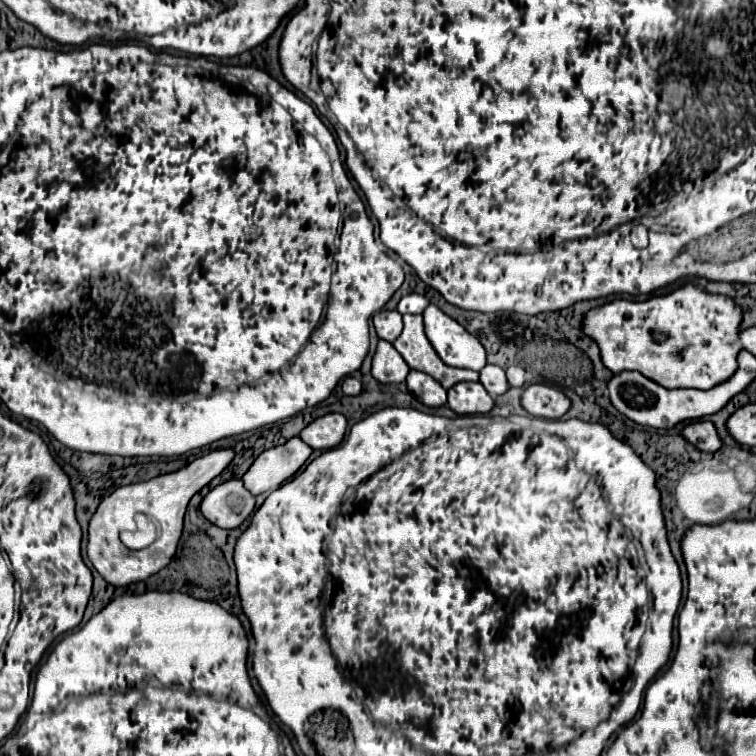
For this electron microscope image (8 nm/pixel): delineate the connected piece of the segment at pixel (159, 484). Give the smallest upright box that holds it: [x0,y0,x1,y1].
[87,446,235,586]

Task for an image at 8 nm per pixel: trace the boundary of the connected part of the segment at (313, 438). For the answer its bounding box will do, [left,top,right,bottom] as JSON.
[301,412,347,450]

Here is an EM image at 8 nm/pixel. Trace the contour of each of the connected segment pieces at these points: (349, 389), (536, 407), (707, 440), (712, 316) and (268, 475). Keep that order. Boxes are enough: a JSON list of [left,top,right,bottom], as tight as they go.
[[341,376,361,396],[521,384,571,418],[681,420,721,452],[583,286,743,390],[243,436,311,496]]

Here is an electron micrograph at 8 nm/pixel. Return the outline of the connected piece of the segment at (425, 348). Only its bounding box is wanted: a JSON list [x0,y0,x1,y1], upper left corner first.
[393,314,479,390]

